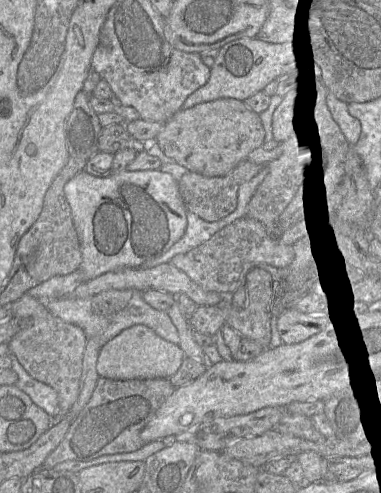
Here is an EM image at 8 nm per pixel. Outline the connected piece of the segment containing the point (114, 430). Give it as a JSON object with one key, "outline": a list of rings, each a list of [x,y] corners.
{"outline":[[[99,376],[89,402],[71,422],[65,437],[42,467],[52,470],[67,460],[88,461],[103,455],[139,450],[146,444],[140,437],[142,430],[174,390],[169,379],[113,380]]]}

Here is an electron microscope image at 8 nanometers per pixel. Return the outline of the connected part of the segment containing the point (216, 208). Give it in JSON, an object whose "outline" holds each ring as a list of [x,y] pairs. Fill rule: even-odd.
{"outline":[[[244,160],[224,176],[206,177],[188,171],[177,182],[179,192],[188,211],[196,214],[207,222],[218,221],[237,208],[237,192],[240,186],[250,181],[265,167],[265,165],[258,165]]]}

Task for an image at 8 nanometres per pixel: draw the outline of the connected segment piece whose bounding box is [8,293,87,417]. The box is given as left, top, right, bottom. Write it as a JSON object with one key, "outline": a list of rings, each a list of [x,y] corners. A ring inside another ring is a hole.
{"outline":[[[26,293],[9,307],[12,315],[25,321],[25,327],[19,330],[8,343],[9,354],[13,354],[28,374],[34,379],[54,388],[58,395],[59,417],[67,415],[77,400],[80,391],[83,356],[87,337],[82,328],[64,322],[49,312],[46,305],[30,294]]]}

